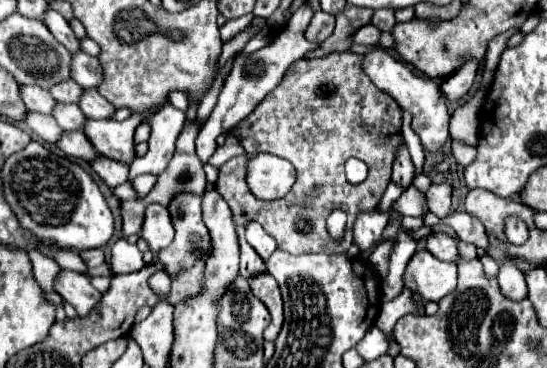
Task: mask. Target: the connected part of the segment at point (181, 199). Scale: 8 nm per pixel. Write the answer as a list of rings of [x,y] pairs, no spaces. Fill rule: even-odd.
[[[178,195],[168,207],[170,215],[172,215],[174,229],[176,229],[176,237],[166,249],[162,249],[158,253],[158,259],[164,265],[164,271],[168,273],[168,277],[176,277],[178,273],[192,269],[198,259],[206,259],[212,251],[208,227],[202,223],[202,217],[200,217],[200,201],[202,201],[200,195]]]

